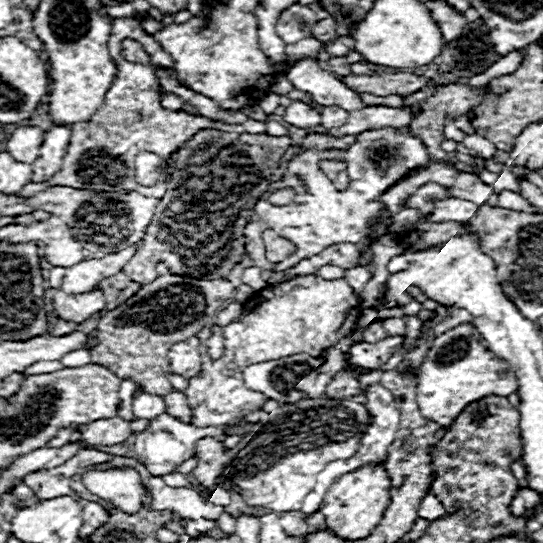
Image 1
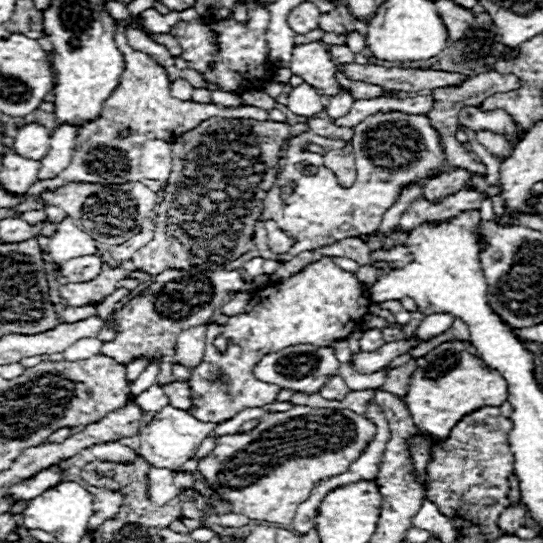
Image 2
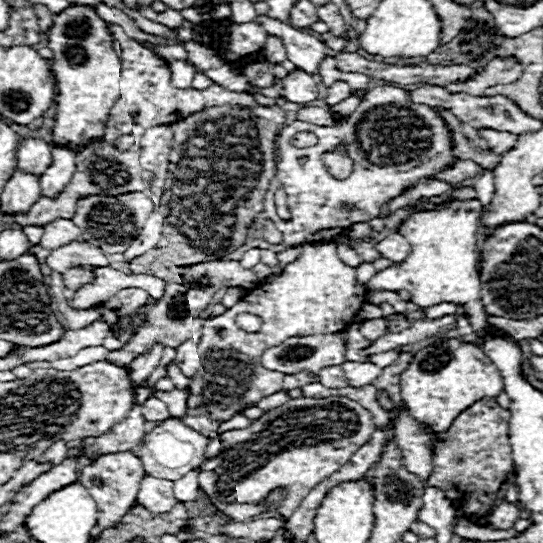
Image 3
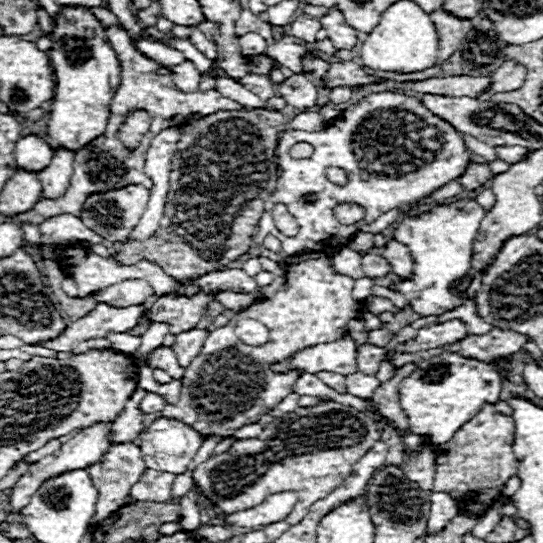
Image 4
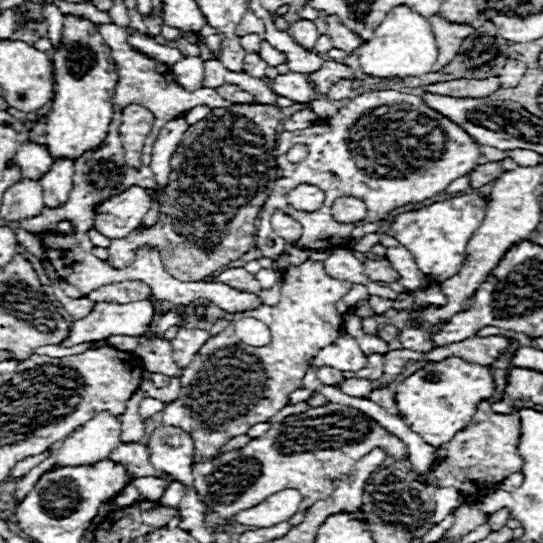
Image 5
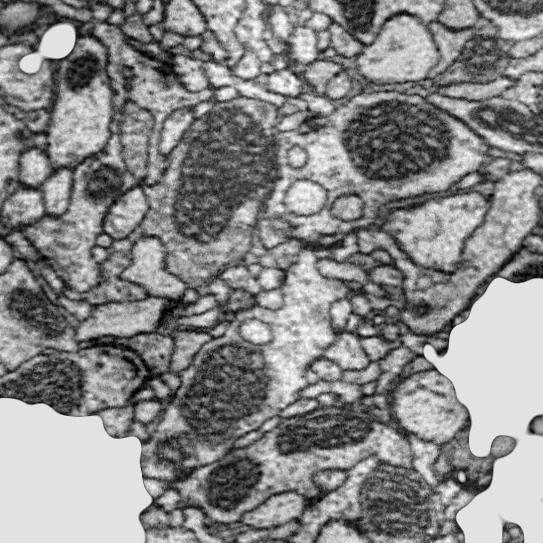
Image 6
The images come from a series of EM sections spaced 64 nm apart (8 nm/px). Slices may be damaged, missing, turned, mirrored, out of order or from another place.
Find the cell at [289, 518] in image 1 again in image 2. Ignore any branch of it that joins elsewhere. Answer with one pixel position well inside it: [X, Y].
[288, 542]

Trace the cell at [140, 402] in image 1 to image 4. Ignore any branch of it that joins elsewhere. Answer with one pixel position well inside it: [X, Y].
[152, 403]

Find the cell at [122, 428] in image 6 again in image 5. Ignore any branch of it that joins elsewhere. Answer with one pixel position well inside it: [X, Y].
[96, 440]

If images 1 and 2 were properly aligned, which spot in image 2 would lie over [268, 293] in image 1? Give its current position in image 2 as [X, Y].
[275, 284]

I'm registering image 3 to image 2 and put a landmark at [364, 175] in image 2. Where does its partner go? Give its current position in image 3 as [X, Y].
[362, 166]

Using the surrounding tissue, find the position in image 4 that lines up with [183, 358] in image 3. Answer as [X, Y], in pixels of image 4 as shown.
[181, 349]

